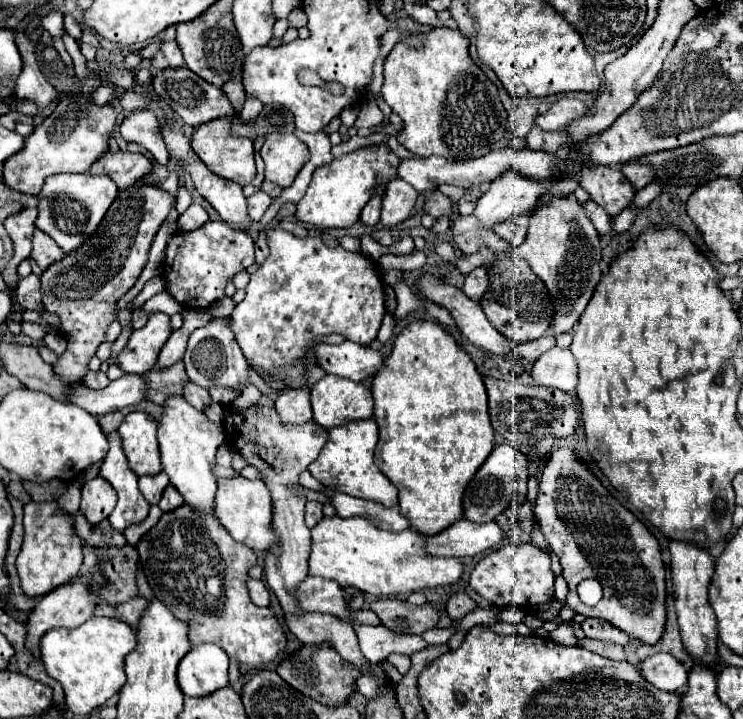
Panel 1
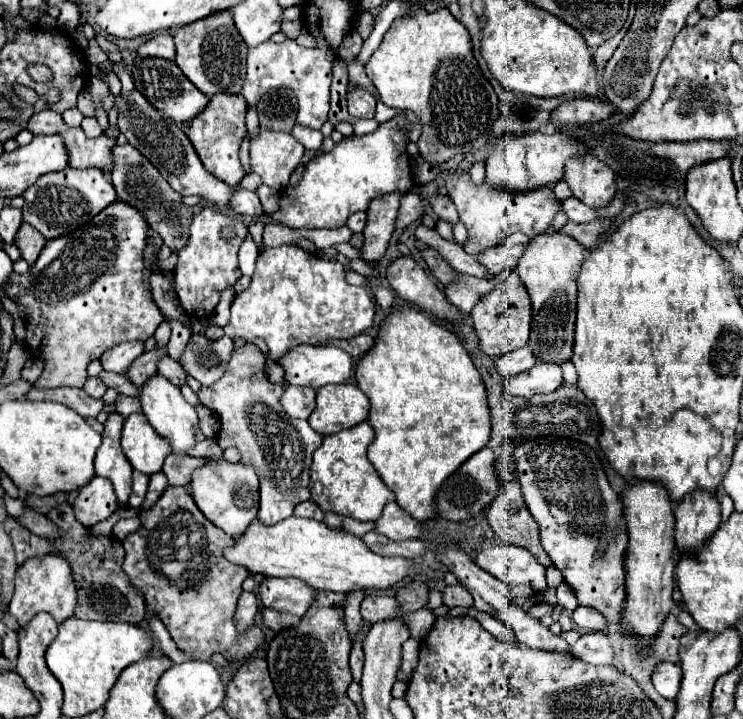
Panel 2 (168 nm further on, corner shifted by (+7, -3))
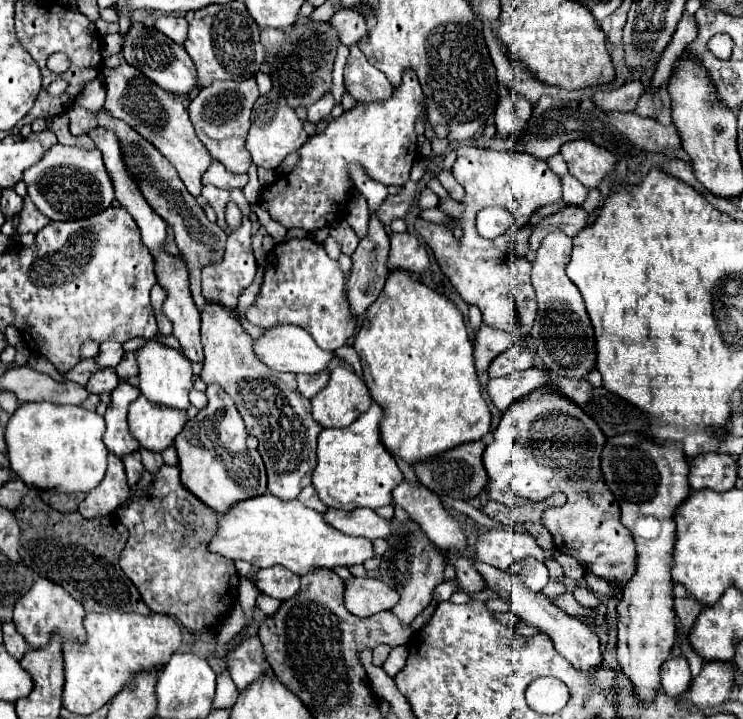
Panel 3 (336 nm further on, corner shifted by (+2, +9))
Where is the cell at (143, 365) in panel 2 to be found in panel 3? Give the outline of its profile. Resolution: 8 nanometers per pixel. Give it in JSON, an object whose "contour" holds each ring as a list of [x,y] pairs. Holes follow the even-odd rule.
{"contour":[[[127,352],[121,360],[121,364],[117,364],[115,372],[119,374],[121,380],[133,380],[139,374],[139,366],[137,366],[137,354],[135,352]]]}

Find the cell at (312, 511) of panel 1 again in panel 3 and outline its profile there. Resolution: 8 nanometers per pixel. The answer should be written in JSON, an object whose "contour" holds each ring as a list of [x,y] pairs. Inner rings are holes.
{"contour":[[[313,486],[303,488],[297,500],[299,500],[301,504],[305,504],[305,506],[309,506],[309,508],[317,510],[317,512],[321,512],[321,514],[325,514],[325,512],[327,512],[327,506],[319,500],[319,496],[317,496],[317,492],[315,492],[315,488],[313,488]]]}

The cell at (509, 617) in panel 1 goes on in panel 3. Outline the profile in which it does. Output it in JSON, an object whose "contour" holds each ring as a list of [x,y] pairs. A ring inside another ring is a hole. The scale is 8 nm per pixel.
{"contour":[[[523,560],[513,564],[513,568],[509,568],[511,572],[519,574],[523,578],[523,582],[527,584],[529,590],[533,592],[541,592],[545,588],[545,584],[549,582],[549,574],[545,564],[537,562],[537,560]]]}

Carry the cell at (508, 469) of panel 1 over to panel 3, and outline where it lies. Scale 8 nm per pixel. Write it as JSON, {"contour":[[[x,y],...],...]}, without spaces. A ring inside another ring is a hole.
{"contour":[[[469,442],[469,444],[461,444],[441,456],[435,456],[427,462],[415,464],[415,474],[419,478],[419,482],[429,488],[431,492],[435,492],[437,496],[451,496],[457,500],[471,500],[475,496],[479,496],[479,492],[485,488],[487,484],[487,472],[483,466],[483,452],[485,452],[485,442]]]}

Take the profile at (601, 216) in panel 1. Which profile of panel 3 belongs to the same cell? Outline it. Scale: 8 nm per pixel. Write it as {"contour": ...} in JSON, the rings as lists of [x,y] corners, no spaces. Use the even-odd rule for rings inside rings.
{"contour":[[[571,174],[563,176],[561,182],[563,182],[563,200],[565,200],[567,204],[577,204],[577,206],[581,206],[581,204],[585,202],[589,190],[587,190],[577,178],[573,178]]]}

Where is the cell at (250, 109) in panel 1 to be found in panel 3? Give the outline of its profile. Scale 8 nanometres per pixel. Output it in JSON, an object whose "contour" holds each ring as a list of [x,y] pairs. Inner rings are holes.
{"contour":[[[251,164],[247,174],[249,174],[249,184],[243,188],[243,194],[251,204],[255,204],[255,202],[259,202],[259,194],[261,194],[261,184],[257,182],[257,166]]]}

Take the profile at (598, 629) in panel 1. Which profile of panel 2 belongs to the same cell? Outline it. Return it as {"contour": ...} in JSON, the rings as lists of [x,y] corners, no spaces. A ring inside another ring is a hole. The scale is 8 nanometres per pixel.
{"contour":[[[578,606],[578,608],[574,610],[574,614],[572,614],[572,620],[574,620],[580,628],[584,628],[584,630],[588,630],[588,632],[600,632],[600,630],[606,628],[604,616],[600,616],[600,612],[596,612],[594,608]]]}

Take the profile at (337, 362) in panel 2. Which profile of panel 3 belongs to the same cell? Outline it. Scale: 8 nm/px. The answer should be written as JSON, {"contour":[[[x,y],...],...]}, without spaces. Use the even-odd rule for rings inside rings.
{"contour":[[[277,326],[265,330],[261,338],[255,340],[255,352],[261,356],[269,368],[281,370],[281,372],[293,372],[293,374],[315,374],[329,368],[329,362],[335,358],[333,352],[323,350],[315,344],[315,340],[309,336],[309,332],[297,328],[297,326]]]}

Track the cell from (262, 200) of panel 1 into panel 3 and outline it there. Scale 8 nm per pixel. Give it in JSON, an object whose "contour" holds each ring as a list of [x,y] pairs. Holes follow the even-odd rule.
{"contour":[[[217,160],[211,162],[209,170],[203,176],[203,184],[213,184],[217,188],[243,188],[249,182],[247,174],[233,174],[229,170],[225,170]]]}

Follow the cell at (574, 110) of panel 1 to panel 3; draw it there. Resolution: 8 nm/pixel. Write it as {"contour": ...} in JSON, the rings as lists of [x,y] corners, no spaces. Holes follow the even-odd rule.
{"contour":[[[631,80],[627,84],[623,84],[617,90],[609,90],[609,92],[595,92],[593,94],[593,102],[597,108],[601,110],[617,110],[617,112],[633,112],[637,106],[637,100],[643,94],[643,84],[639,80]]]}

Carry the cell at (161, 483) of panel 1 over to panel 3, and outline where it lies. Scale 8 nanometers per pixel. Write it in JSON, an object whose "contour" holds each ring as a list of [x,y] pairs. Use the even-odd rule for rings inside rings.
{"contour":[[[135,452],[135,454],[125,456],[123,464],[125,464],[125,472],[127,472],[127,482],[129,482],[131,488],[135,488],[135,484],[139,482],[139,478],[141,478],[141,474],[145,470],[143,462],[141,462],[141,454]]]}

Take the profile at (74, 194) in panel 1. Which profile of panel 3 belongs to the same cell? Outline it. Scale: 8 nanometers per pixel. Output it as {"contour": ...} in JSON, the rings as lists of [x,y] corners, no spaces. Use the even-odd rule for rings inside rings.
{"contour":[[[55,144],[39,164],[25,172],[27,196],[49,220],[75,220],[103,212],[113,204],[115,190],[101,152]]]}

